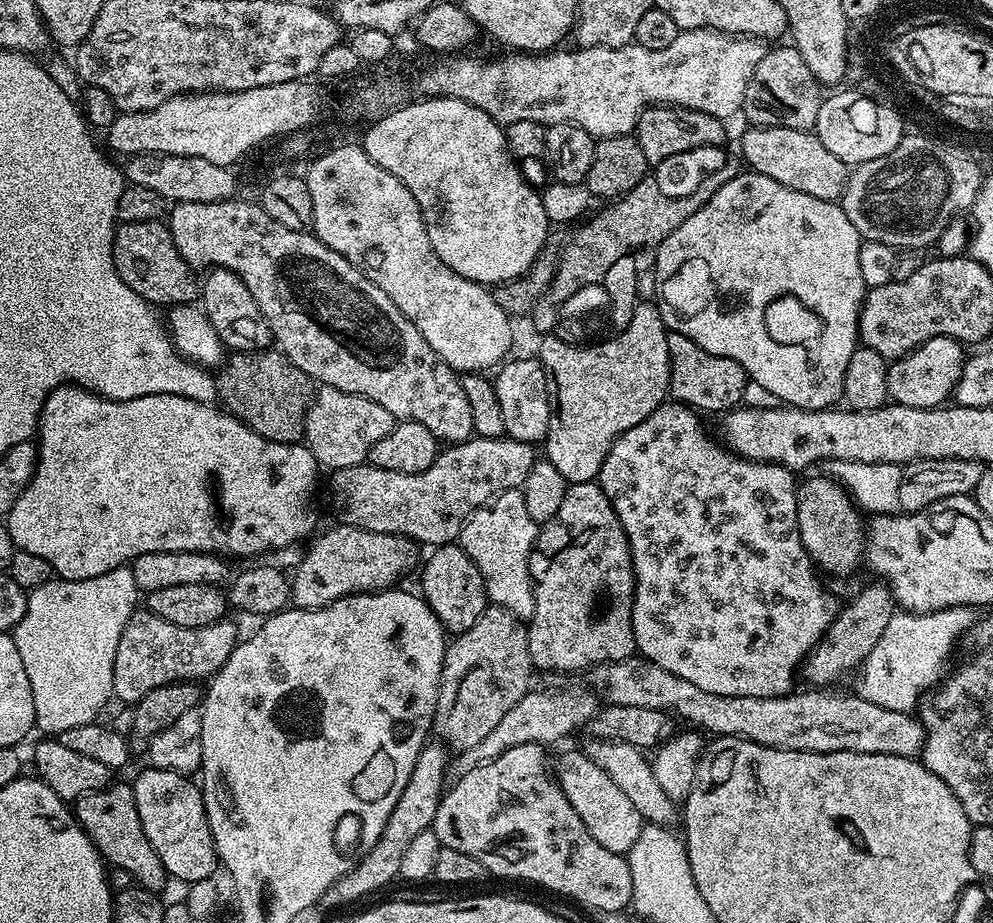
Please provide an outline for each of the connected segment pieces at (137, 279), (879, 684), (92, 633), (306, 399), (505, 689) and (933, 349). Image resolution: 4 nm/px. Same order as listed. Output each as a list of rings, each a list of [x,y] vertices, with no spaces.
[[[159,220],[121,223],[117,227],[114,266],[122,282],[126,282],[126,286],[130,286],[134,294],[146,298],[153,306],[192,304],[195,296],[197,299],[202,292],[202,284],[197,273],[182,258],[182,254],[178,254],[178,246],[174,246],[174,238],[167,223]]]
[[[963,607],[919,614],[901,611],[892,615],[890,626],[882,630],[878,646],[870,650],[867,660],[862,665],[858,694],[866,698],[866,702],[874,702],[874,706],[882,706],[886,710],[912,712],[925,693],[941,683],[946,672],[944,663],[947,662],[956,639],[967,628],[969,631],[973,627],[974,616],[968,612],[971,611]]]
[[[128,566],[115,568],[106,574],[98,574],[98,578],[90,578],[89,580],[61,580],[53,578],[42,586],[31,589],[28,592],[26,614],[22,618],[22,622],[18,622],[18,626],[14,630],[14,639],[18,646],[18,654],[22,654],[22,666],[26,666],[26,678],[30,678],[30,690],[34,694],[35,727],[37,729],[41,728],[44,734],[59,734],[66,730],[74,730],[74,726],[91,724],[99,717],[96,715],[103,710],[104,703],[108,699],[111,701],[114,696],[112,675],[114,674],[114,654],[118,650],[118,638],[122,638],[122,630],[126,626],[126,622],[132,617],[132,613],[137,611],[138,604],[136,604],[136,599],[141,599],[141,596],[142,593],[134,582],[134,574],[131,567]]]
[[[279,350],[232,352],[219,365],[215,378],[219,403],[231,415],[239,418],[246,426],[250,426],[250,430],[262,434],[262,438],[283,444],[299,444],[303,441],[306,414],[314,395],[314,382],[306,373],[298,370],[298,366],[294,366],[294,362],[290,362],[290,358],[286,358],[283,352]]]
[[[489,606],[470,626],[470,630],[459,633],[456,640],[444,649],[444,665],[440,675],[440,689],[436,695],[436,709],[432,719],[432,732],[437,741],[443,742],[453,753],[470,750],[470,746],[478,746],[498,722],[502,722],[502,714],[514,706],[514,702],[522,702],[522,698],[533,687],[534,669],[530,650],[528,649],[528,630],[521,620],[510,614],[505,608]]]
[[[949,336],[930,338],[921,348],[899,356],[888,366],[886,386],[891,403],[915,408],[939,408],[953,399],[958,380],[964,369],[965,345]]]

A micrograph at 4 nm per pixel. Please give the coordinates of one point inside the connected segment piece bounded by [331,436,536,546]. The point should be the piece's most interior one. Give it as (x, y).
(431, 507)

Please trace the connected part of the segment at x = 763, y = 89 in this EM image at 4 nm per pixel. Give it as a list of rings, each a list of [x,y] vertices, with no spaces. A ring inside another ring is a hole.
[[[780,46],[769,47],[764,53],[762,62],[758,62],[758,66],[754,66],[754,74],[746,86],[744,107],[742,109],[743,115],[748,115],[752,119],[749,121],[756,126],[766,124],[782,124],[785,126],[815,125],[822,99],[822,93],[820,93],[822,85],[820,81],[814,78],[814,74],[810,74],[810,66],[806,66],[802,54],[798,54],[798,50],[794,46],[788,46],[788,48],[776,47]]]

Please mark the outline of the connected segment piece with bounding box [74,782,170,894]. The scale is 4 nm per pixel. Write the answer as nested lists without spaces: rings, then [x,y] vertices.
[[[109,783],[108,787],[102,790],[94,790],[82,794],[74,802],[74,815],[76,821],[84,828],[84,833],[92,839],[94,846],[100,851],[101,856],[112,868],[121,868],[128,871],[133,881],[147,892],[163,893],[163,888],[170,884],[170,877],[166,866],[162,866],[162,858],[150,846],[150,838],[146,838],[146,830],[142,830],[142,818],[138,818],[138,802],[134,802],[134,790],[131,783],[116,784]]]

